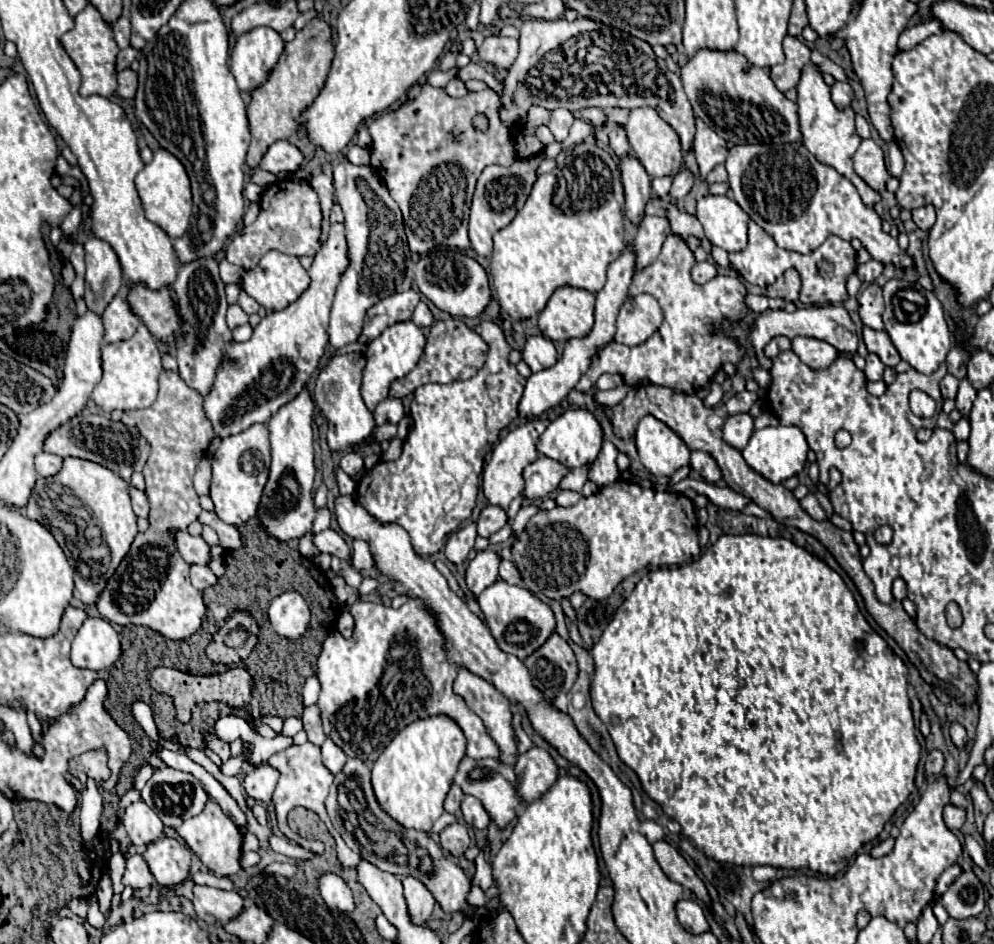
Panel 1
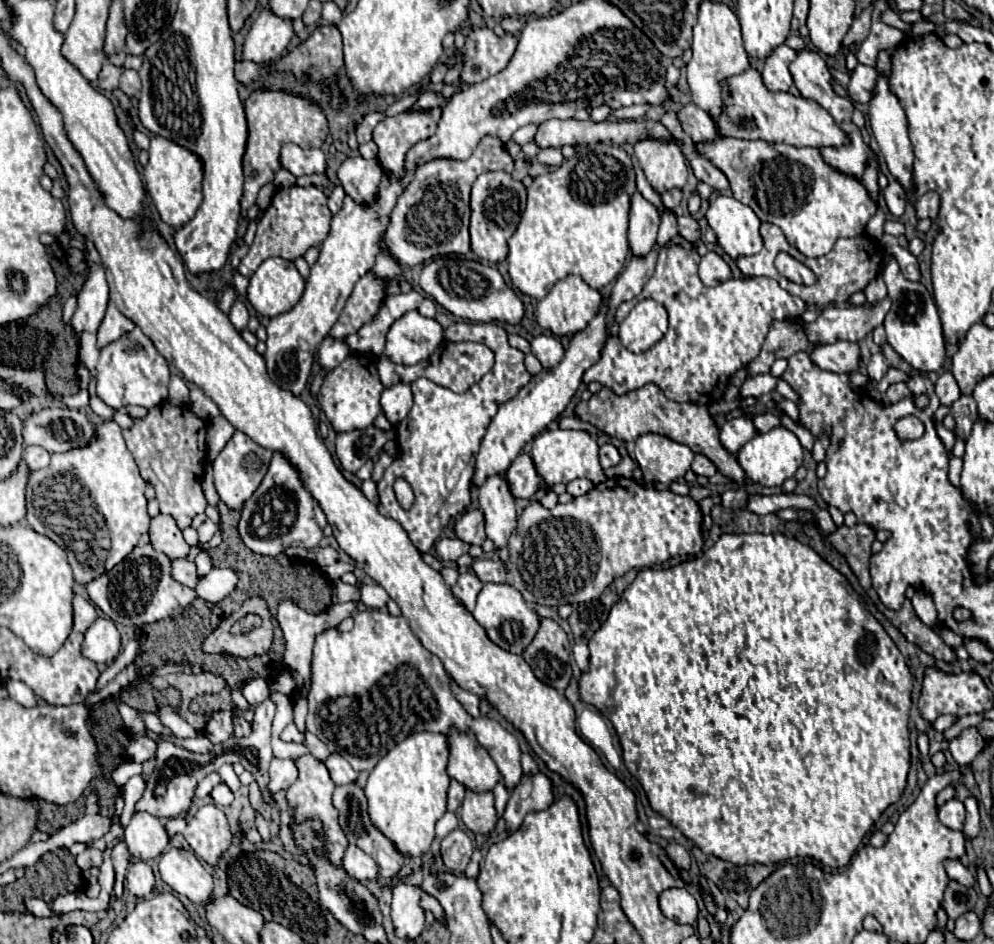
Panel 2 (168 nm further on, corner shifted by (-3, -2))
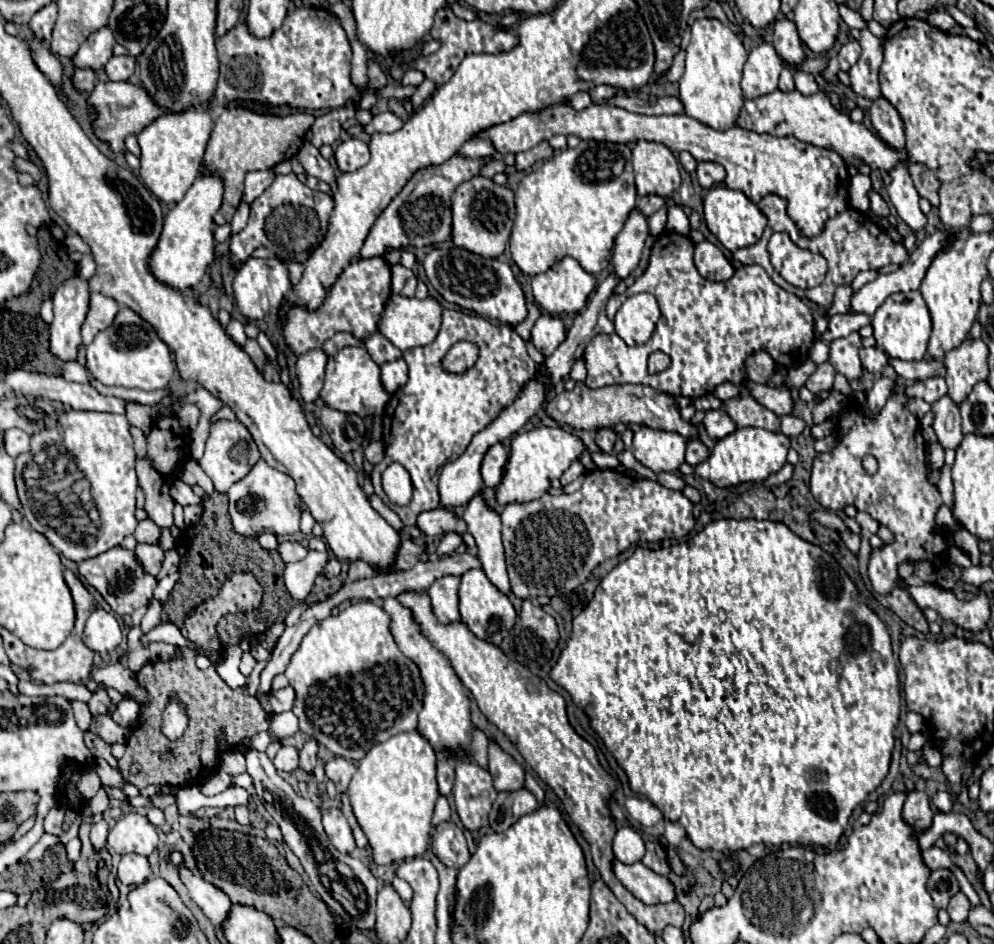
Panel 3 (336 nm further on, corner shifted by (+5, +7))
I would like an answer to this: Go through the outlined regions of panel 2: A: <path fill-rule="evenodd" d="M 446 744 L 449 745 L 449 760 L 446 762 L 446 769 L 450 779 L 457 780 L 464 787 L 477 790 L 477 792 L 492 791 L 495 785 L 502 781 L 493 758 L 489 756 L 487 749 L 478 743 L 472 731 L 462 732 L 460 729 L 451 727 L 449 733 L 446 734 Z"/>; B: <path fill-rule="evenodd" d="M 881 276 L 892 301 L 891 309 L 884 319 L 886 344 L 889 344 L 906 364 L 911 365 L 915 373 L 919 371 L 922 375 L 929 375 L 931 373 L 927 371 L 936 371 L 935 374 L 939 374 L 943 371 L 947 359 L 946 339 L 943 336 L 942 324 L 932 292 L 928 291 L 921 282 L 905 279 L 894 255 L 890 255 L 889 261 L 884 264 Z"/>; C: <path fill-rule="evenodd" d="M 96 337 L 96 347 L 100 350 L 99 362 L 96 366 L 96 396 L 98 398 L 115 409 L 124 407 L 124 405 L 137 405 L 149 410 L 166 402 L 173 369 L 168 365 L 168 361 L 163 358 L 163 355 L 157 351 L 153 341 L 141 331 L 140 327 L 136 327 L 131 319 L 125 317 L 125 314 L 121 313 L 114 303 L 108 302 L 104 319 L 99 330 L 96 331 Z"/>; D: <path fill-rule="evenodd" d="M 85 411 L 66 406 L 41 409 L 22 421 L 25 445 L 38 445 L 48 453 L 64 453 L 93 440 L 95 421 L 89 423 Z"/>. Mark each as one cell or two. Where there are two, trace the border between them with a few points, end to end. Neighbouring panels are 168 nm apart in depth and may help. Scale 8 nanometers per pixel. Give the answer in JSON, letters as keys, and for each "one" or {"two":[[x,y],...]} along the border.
{"A":"one","B":"one","C":{"two":[[135,326],[117,338],[99,349]]},"D":"one"}

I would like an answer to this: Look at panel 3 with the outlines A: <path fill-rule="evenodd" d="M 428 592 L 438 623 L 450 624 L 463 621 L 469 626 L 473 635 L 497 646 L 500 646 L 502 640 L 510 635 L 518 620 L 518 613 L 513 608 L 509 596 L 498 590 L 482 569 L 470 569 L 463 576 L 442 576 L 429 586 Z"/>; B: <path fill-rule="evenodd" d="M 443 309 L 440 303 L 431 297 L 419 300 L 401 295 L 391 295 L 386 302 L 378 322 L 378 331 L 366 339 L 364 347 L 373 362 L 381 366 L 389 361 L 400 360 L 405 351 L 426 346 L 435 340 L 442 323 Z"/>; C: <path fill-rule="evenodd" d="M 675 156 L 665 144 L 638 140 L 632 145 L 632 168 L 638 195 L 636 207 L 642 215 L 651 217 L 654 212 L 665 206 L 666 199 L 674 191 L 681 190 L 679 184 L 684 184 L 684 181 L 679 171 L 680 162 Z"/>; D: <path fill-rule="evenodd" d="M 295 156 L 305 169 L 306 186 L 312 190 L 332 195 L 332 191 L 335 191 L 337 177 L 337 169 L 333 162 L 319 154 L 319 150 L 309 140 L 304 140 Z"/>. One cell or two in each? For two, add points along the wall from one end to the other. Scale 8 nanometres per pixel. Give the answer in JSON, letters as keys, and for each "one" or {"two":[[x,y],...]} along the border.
{"A":{"two":[[461,576],[457,588],[460,620]]},"B":{"two":[[377,331],[391,342],[404,352]]},"C":{"two":[[638,196],[657,193],[666,198]]},"D":{"two":[[305,175],[308,174],[322,179],[332,190]]}}

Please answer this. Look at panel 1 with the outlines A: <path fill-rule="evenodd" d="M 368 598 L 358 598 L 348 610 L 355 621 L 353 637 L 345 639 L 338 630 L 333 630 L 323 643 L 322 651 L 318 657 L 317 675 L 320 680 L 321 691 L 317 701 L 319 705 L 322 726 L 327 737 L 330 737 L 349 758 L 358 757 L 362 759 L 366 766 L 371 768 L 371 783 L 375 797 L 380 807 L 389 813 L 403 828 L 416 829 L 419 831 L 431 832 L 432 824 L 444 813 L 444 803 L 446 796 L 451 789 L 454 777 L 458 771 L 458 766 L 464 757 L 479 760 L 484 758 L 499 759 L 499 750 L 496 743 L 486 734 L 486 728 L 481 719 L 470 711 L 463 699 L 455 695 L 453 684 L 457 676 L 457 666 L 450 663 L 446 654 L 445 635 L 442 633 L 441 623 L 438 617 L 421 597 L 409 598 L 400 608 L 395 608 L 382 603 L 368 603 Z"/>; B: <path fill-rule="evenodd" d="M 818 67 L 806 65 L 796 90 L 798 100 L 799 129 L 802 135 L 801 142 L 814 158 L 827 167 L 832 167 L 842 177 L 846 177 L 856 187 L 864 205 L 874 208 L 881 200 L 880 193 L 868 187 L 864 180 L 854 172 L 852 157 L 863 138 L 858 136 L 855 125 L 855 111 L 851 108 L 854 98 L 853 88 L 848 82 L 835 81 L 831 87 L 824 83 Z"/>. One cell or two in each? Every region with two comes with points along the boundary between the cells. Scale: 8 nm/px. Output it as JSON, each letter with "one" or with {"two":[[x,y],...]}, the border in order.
{"A":{"two":[[466,755],[462,731],[447,714],[438,713],[406,724],[370,767]]},"B":{"two":[[830,87],[829,92],[833,104],[840,109],[850,108]]}}

